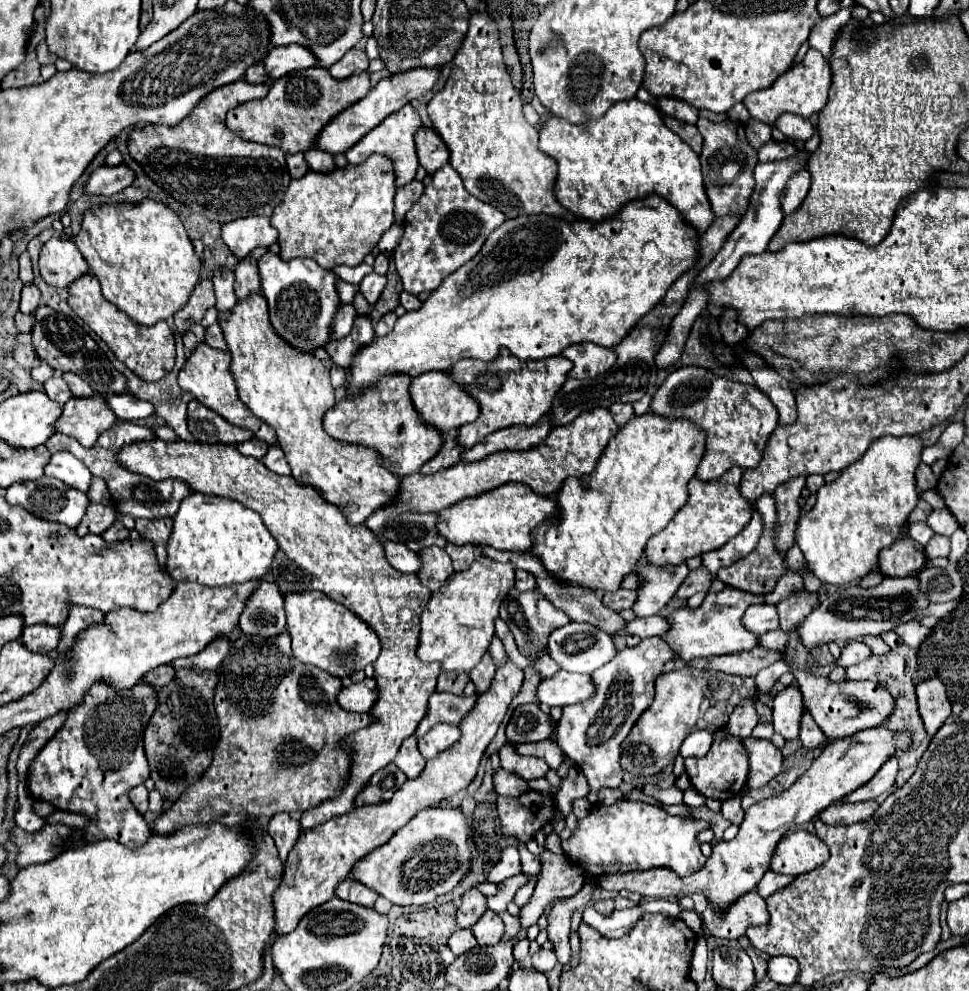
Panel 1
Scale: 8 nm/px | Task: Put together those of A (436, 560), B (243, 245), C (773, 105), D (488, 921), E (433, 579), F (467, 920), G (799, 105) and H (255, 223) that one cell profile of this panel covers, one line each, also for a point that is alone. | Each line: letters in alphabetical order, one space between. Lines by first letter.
A E
B H
C G
D
F

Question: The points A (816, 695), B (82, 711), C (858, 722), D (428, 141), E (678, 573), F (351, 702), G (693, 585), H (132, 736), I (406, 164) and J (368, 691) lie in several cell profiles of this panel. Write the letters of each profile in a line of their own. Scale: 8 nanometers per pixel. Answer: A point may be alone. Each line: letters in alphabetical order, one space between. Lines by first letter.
A C
B H
D
E
F J
G
I

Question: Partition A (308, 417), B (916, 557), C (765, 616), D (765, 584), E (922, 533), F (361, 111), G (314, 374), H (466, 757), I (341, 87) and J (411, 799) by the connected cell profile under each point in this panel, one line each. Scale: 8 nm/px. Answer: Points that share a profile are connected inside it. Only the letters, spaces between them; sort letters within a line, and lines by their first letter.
A G
B
C
D
E
F
H J
I

